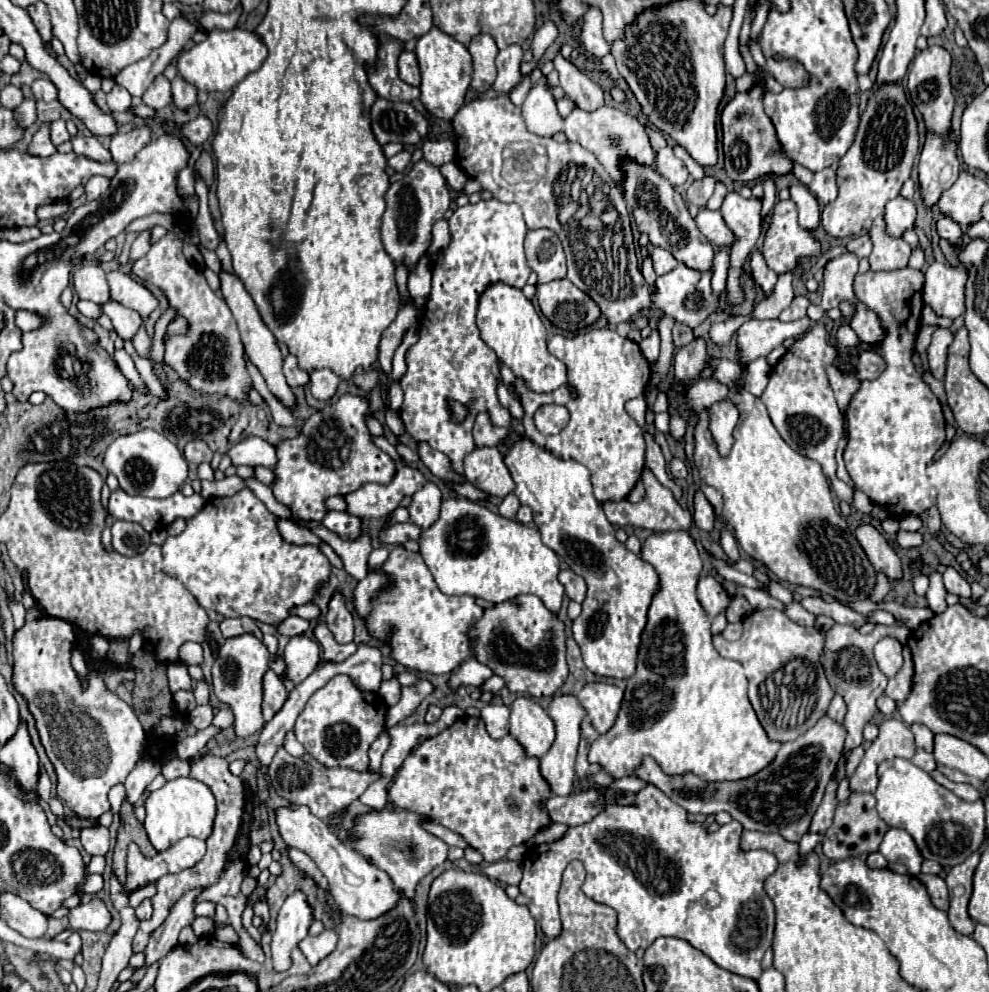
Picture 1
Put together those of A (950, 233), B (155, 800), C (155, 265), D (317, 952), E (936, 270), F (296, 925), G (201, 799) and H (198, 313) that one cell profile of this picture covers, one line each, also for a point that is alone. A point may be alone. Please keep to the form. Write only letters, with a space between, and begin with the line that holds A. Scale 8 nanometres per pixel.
A
B G
C H
D
E
F

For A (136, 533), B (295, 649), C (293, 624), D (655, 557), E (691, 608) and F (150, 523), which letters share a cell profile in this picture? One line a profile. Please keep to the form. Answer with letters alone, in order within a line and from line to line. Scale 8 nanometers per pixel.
A
B
C
D E
F

